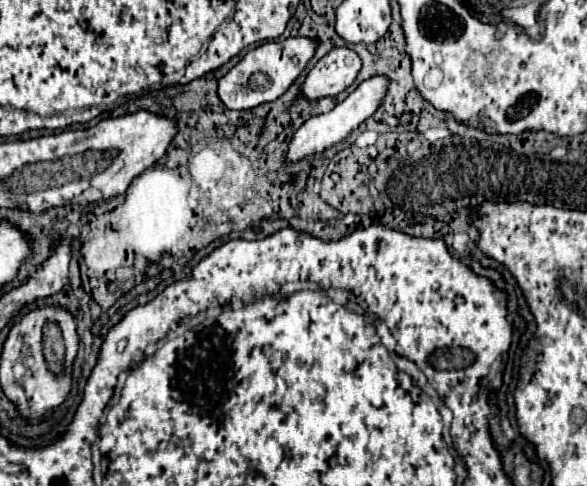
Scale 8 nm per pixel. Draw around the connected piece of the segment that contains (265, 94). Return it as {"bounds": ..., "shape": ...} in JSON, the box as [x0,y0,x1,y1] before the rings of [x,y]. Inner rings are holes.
{"bounds":[219,37,317,109],"shape":[[[289,37],[283,41],[263,43],[251,49],[221,81],[219,97],[227,109],[253,109],[261,103],[279,99],[303,73],[305,65],[311,61],[317,49],[317,39],[311,37]]]}

